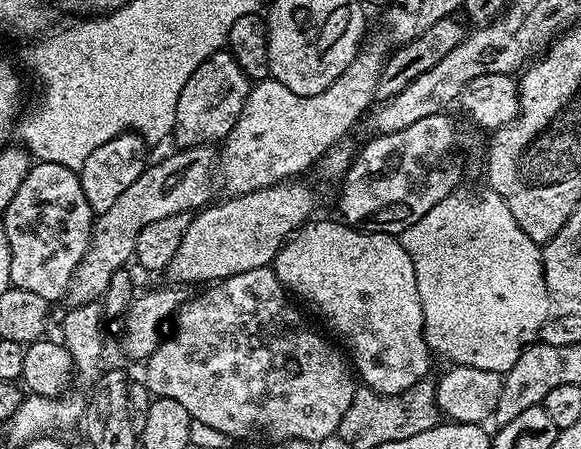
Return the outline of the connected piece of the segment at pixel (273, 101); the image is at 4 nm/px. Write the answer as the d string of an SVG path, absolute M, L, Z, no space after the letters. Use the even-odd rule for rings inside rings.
M368 46L361 47L360 51L356 53L356 57L350 62L350 66L346 66L346 70L342 70L342 74L338 74L338 78L334 78L334 82L330 82L330 86L326 86L326 90L322 90L318 94L310 94L303 96L302 94L294 94L294 90L290 90L286 86L282 86L282 82L274 79L258 80L249 87L248 97L246 98L246 106L242 106L242 114L238 114L238 122L234 122L234 126L230 130L230 134L224 137L222 147L218 152L218 176L224 179L224 184L229 189L227 190L231 195L241 196L247 192L253 192L259 188L268 188L272 184L279 184L289 178L299 177L300 172L304 172L308 167L315 165L320 157L325 156L335 144L340 143L349 135L348 131L355 126L360 120L360 115L367 113L373 107L374 101L377 99L376 91L378 90L378 82L380 76L384 72L384 65L386 63L385 53L380 53L376 48L368 48Z

